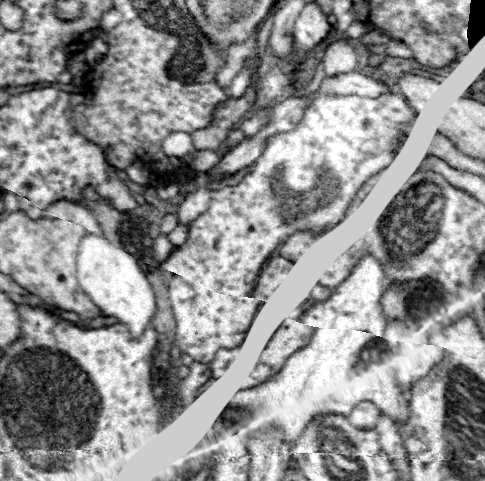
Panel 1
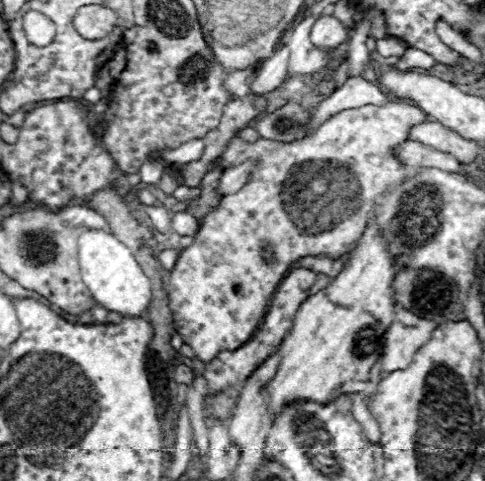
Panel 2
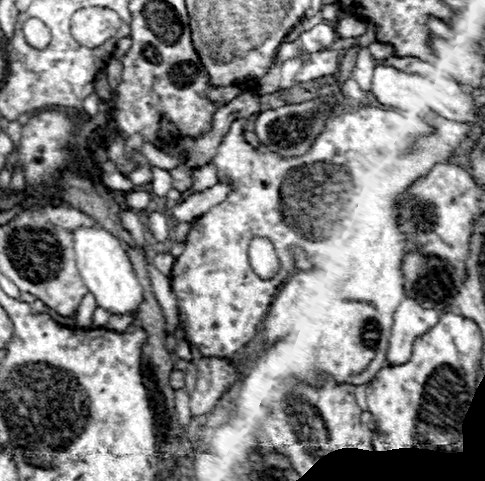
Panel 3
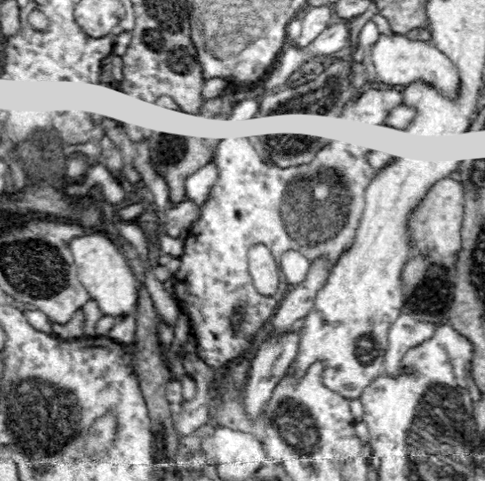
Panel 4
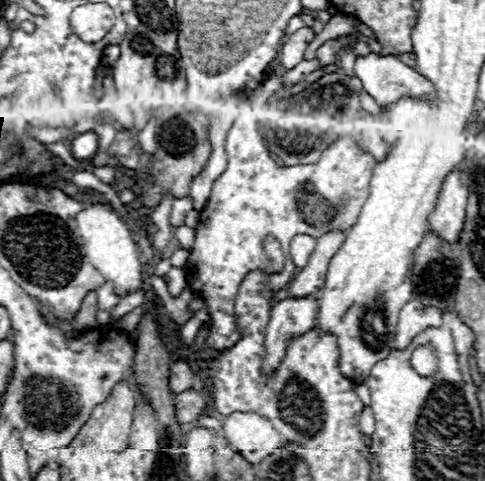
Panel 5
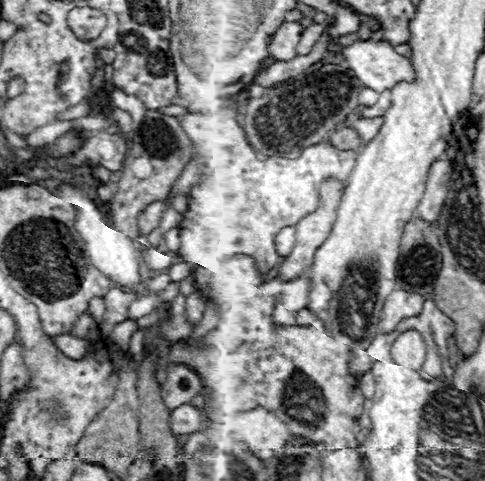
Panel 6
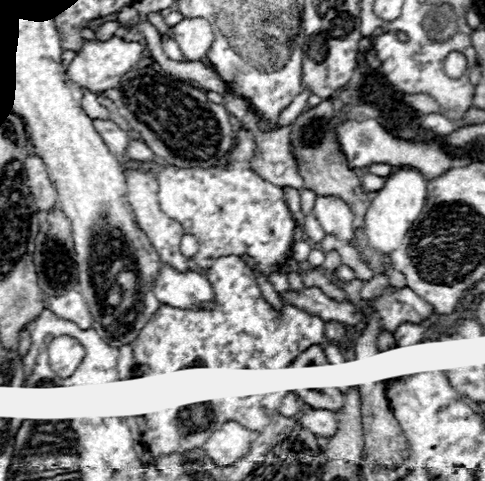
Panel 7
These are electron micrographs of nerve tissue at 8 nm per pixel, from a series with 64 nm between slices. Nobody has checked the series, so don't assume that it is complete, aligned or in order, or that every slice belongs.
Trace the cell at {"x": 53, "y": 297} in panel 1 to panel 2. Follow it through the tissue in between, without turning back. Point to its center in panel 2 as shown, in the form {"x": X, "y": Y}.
{"x": 40, "y": 249}

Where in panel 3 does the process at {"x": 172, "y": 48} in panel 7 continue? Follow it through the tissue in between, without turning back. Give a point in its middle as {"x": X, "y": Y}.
{"x": 350, "y": 28}

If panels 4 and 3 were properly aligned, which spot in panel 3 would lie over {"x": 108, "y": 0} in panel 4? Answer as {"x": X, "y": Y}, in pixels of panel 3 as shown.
{"x": 105, "y": 11}

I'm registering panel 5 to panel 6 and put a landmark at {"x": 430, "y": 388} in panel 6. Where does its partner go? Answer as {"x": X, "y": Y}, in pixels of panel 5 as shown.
{"x": 426, "y": 389}

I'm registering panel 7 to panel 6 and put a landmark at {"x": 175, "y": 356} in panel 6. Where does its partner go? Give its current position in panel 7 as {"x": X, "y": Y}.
{"x": 318, "y": 337}

